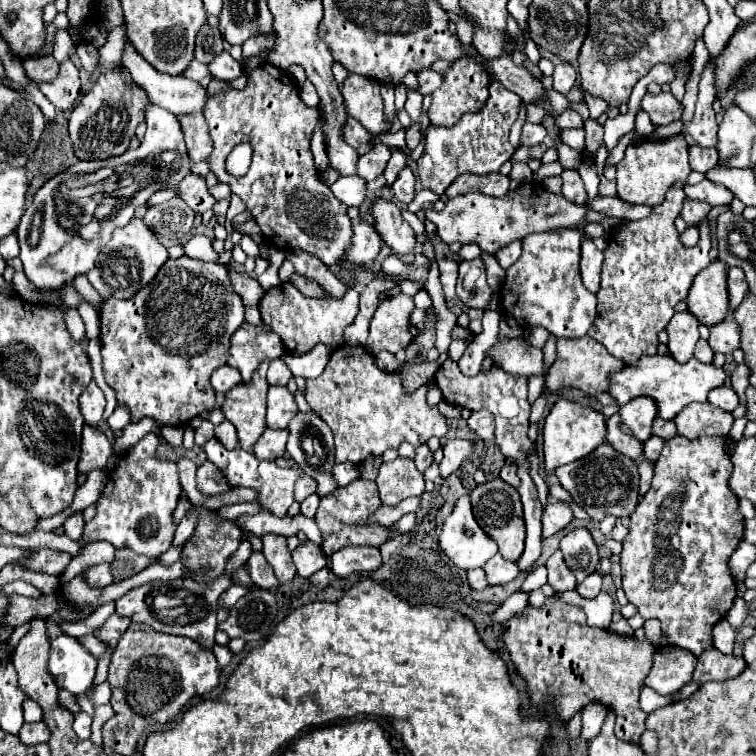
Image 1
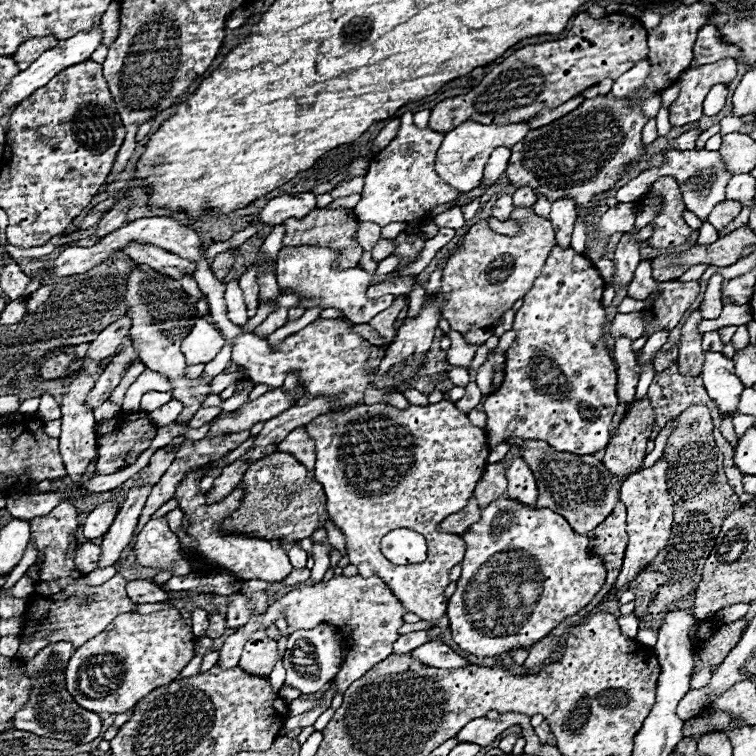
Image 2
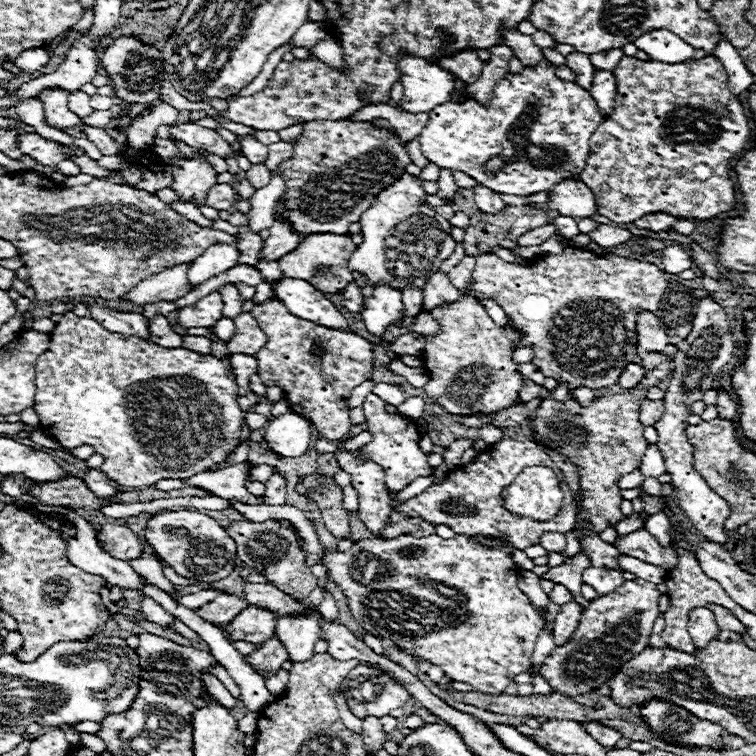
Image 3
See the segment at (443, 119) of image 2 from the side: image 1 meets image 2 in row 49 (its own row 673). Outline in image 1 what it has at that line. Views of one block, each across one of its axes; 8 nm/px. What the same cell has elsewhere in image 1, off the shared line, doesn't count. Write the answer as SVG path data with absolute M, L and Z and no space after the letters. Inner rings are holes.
M546 600L542 608L528 606L520 616L514 616L504 626L504 644L516 670L528 680L528 690L532 692L532 702L552 702L560 720L568 722L574 712L582 710L588 702L600 702L616 712L616 736L622 740L638 742L644 732L646 714L640 710L638 696L644 686L644 678L652 668L652 656L656 648L650 642L636 640L632 636L620 636L604 628L592 628L586 624L586 616L580 608L562 602Z

